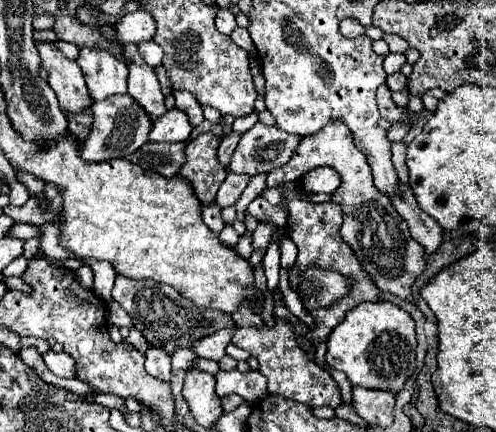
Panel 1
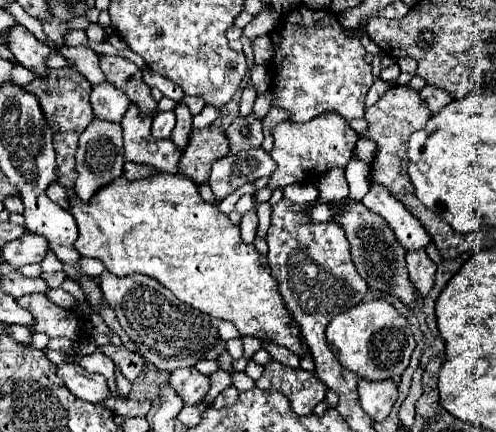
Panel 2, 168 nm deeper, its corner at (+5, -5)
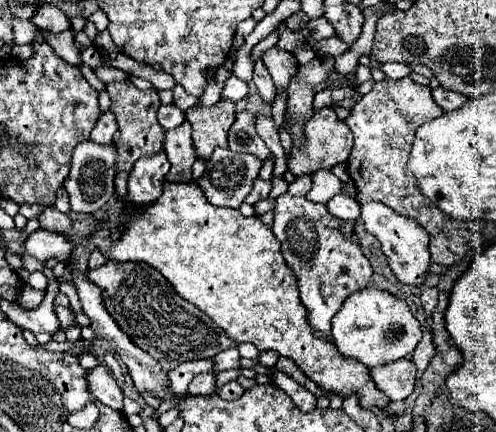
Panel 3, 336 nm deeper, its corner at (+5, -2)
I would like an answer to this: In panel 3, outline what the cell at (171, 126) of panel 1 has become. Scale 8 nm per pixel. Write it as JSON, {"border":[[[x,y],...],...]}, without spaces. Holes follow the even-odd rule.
{"border":[[[169,104],[169,106],[161,106],[159,108],[157,120],[159,120],[159,124],[161,124],[163,130],[171,130],[171,128],[177,128],[185,120],[185,114],[177,106]]]}

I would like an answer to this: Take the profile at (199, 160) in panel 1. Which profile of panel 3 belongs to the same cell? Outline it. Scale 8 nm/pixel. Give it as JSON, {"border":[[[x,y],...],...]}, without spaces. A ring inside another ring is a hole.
{"border":[[[217,102],[211,108],[195,106],[185,112],[185,118],[193,126],[193,146],[201,160],[209,160],[215,148],[227,148],[227,132],[235,120],[233,102]]]}

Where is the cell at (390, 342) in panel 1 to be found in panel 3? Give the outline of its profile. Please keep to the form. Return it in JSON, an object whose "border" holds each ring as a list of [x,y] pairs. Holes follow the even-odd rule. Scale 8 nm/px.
{"border":[[[373,286],[355,292],[333,316],[333,342],[345,358],[355,358],[367,368],[385,366],[409,356],[421,340],[421,328],[409,306],[389,292]]]}

